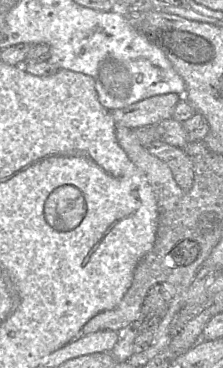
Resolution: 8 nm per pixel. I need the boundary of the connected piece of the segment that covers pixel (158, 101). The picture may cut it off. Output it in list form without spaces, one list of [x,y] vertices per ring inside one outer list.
[[[175,93],[153,96],[128,107],[111,111],[116,125],[132,130],[147,125],[156,125],[172,117],[181,96]]]

